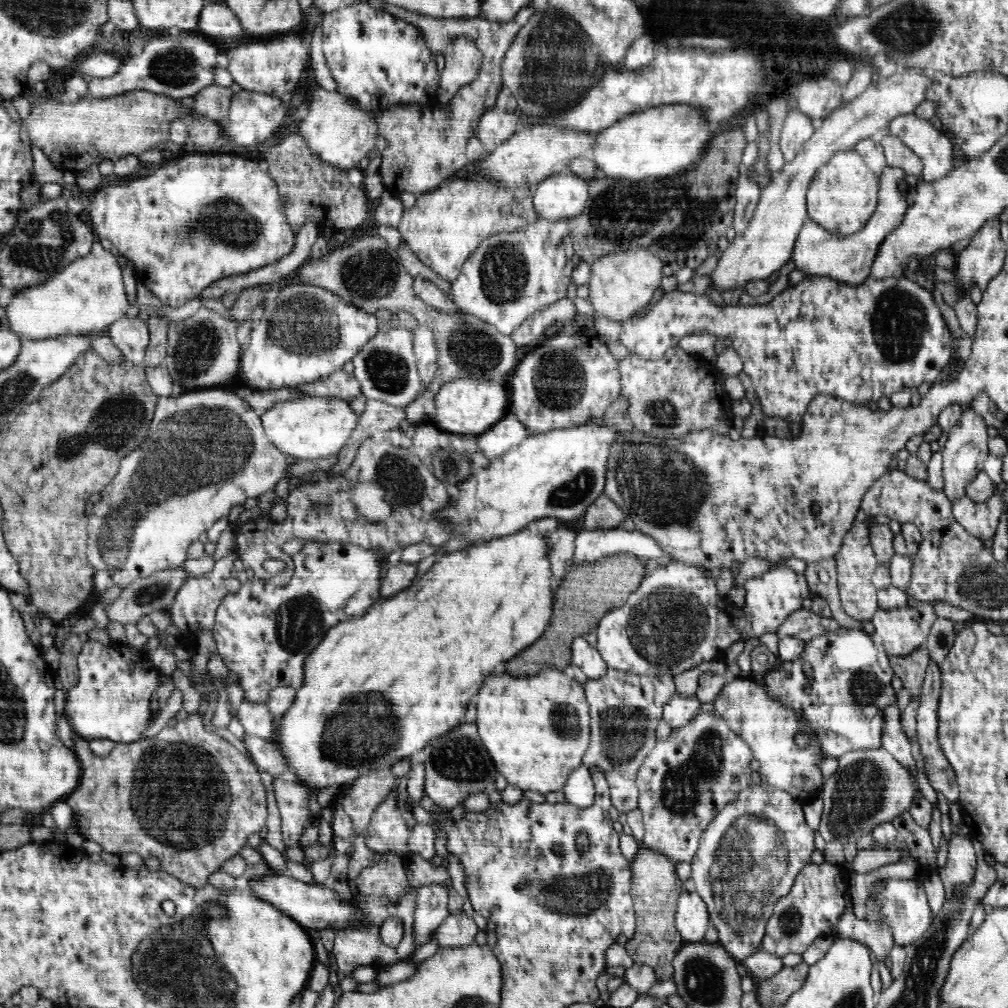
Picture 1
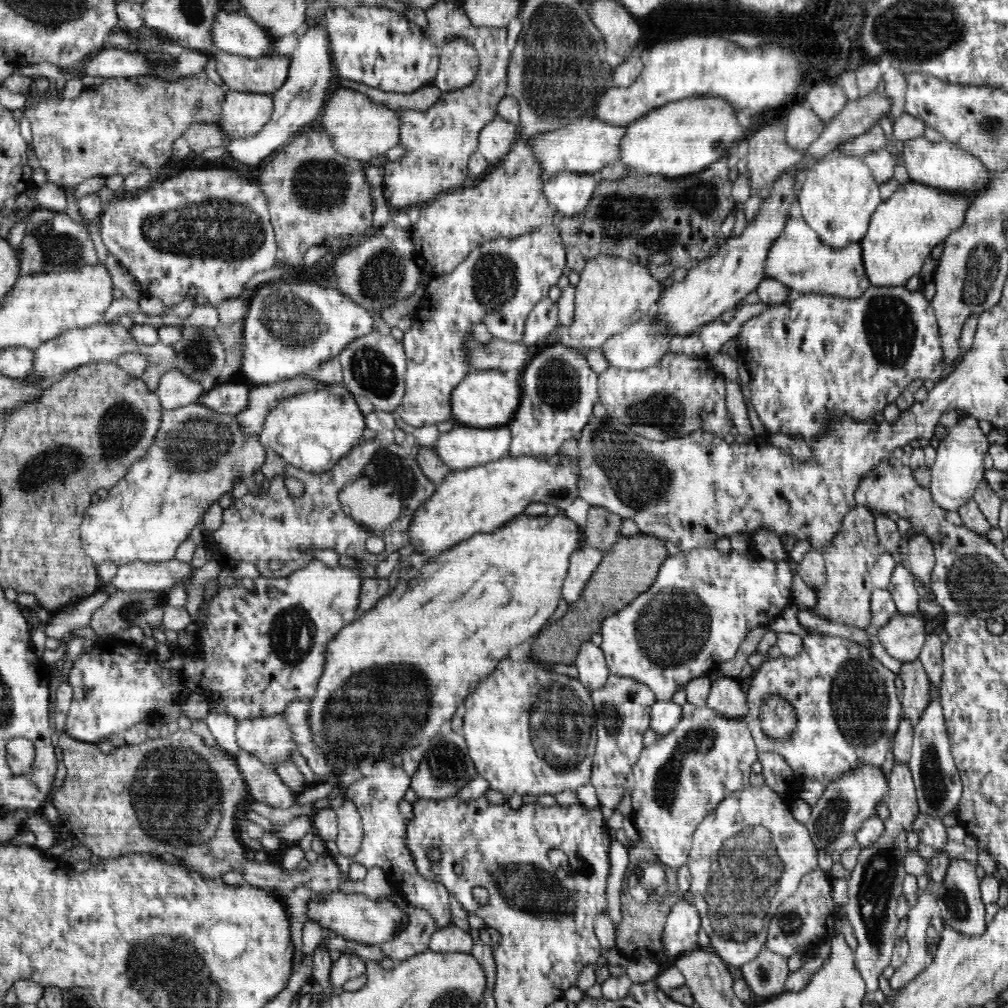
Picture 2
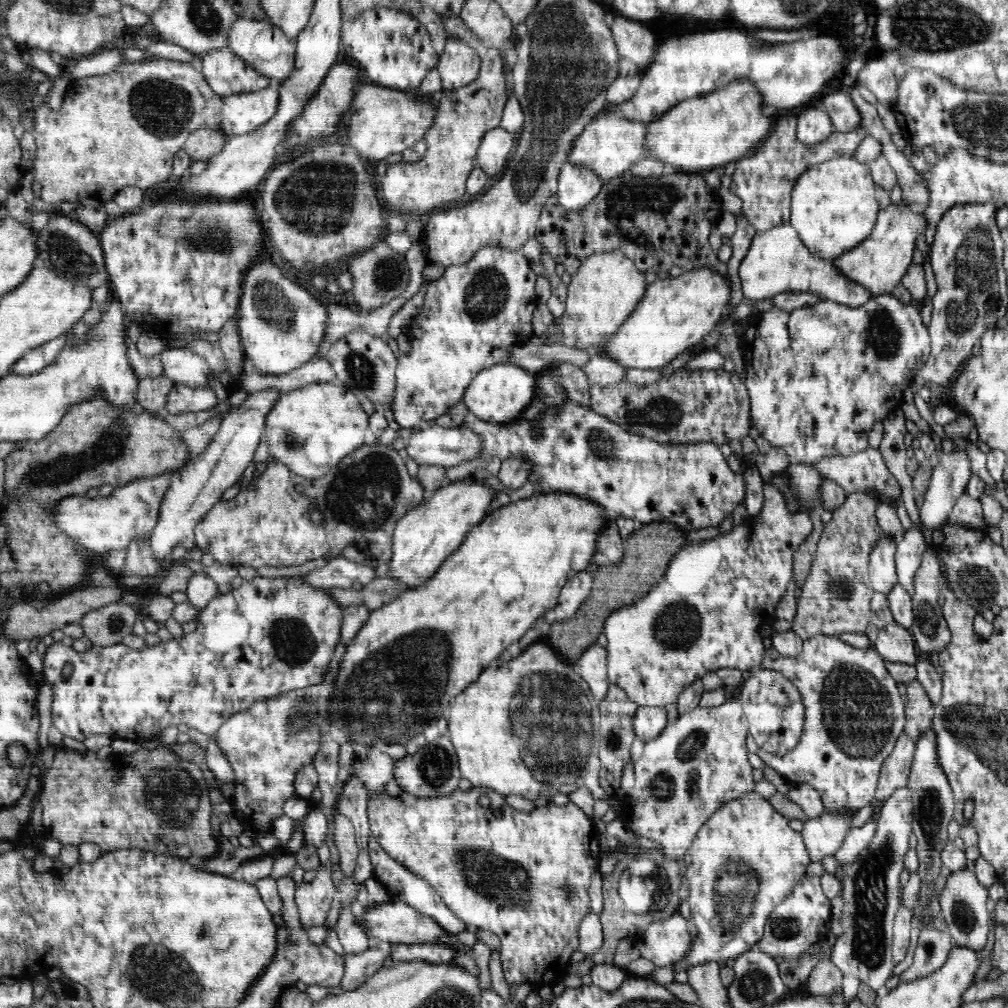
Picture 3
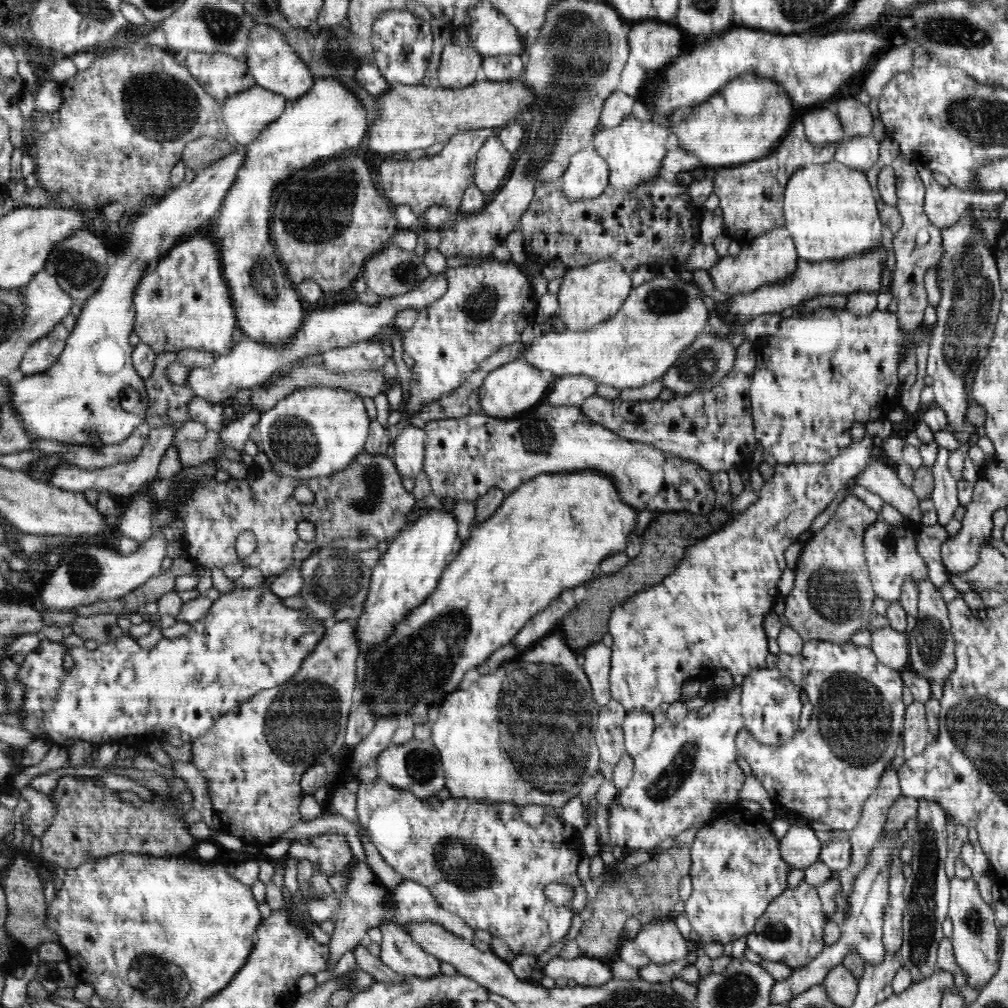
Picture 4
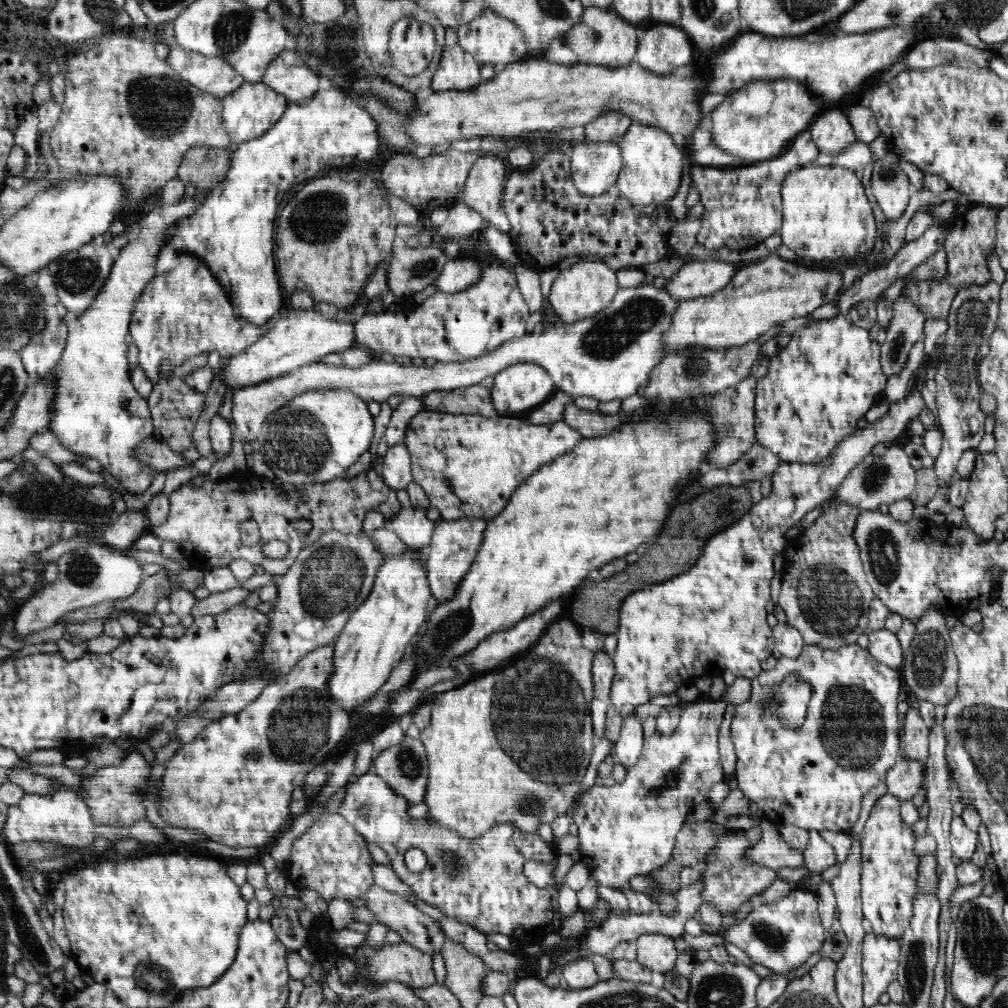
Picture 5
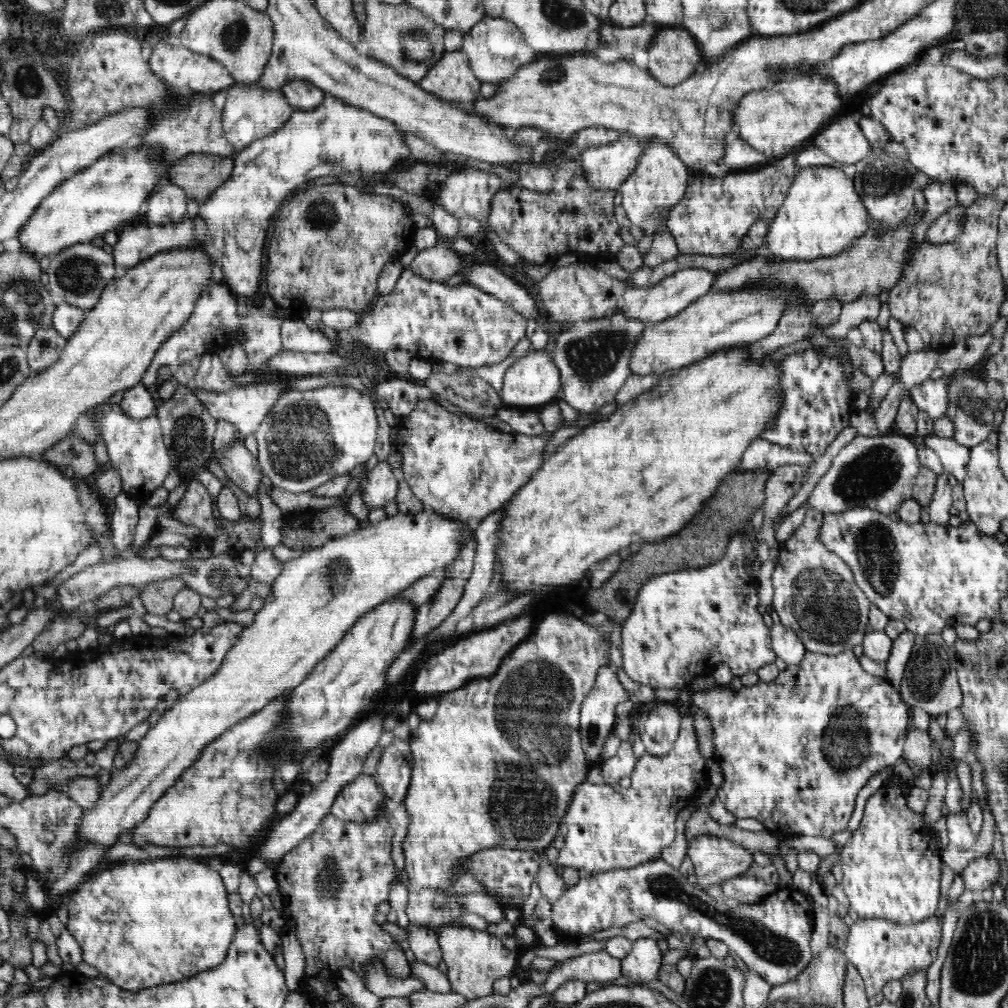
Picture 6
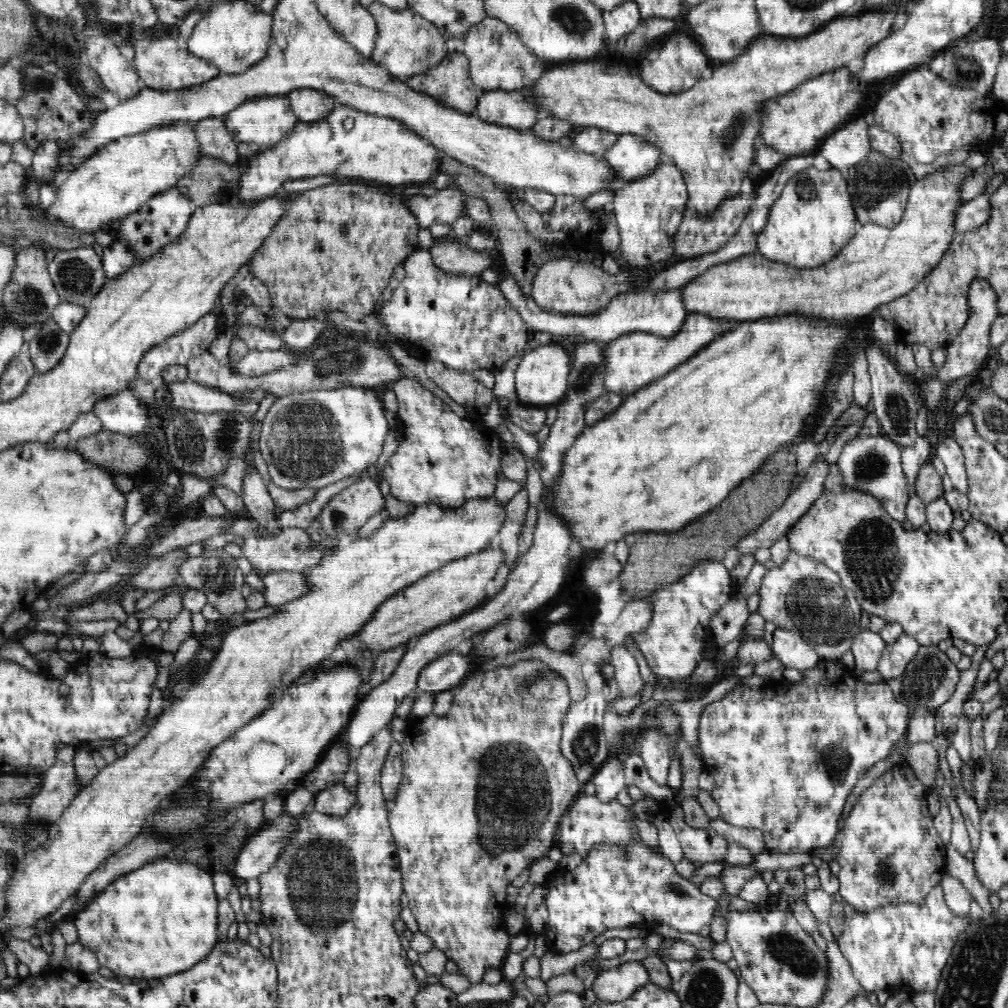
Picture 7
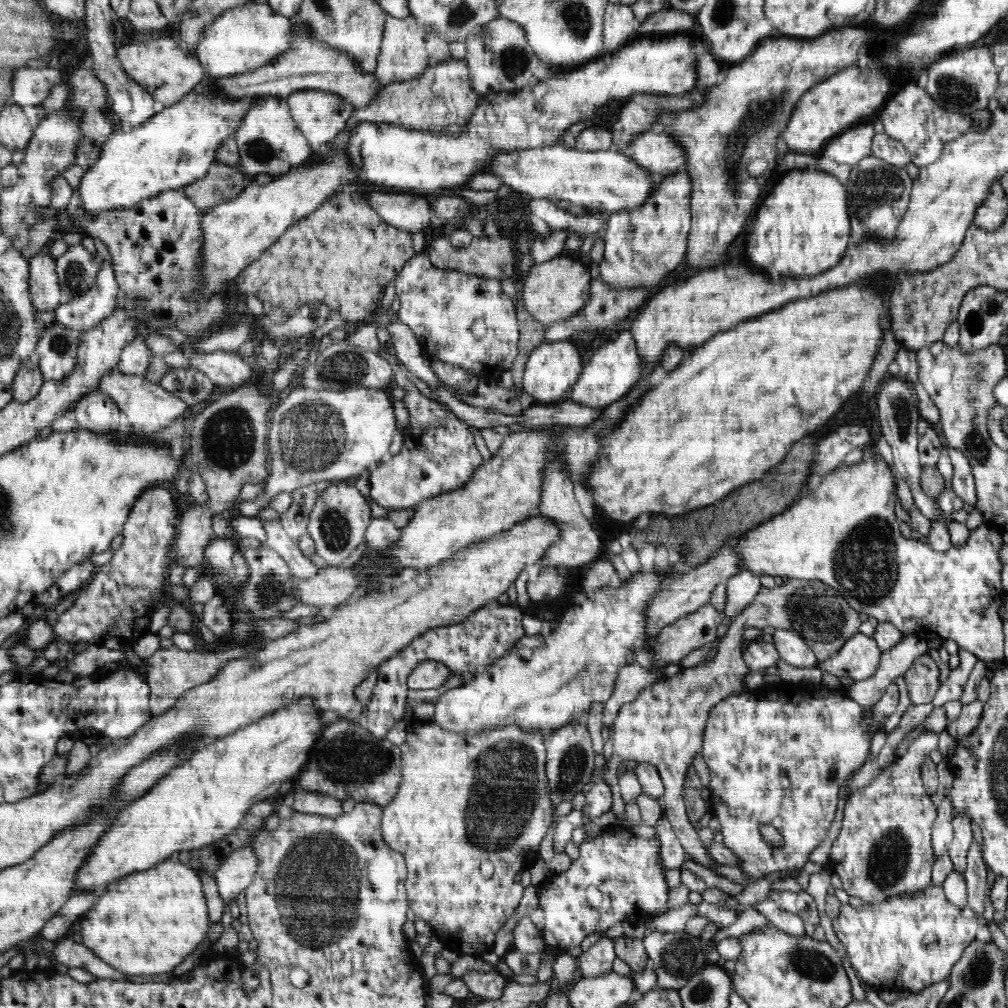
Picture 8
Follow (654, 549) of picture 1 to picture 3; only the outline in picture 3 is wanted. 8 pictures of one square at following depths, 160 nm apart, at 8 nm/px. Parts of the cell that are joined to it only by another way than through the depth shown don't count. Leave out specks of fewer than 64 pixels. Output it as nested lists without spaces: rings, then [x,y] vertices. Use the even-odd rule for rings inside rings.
[[[586,571],[578,572],[559,591],[558,604],[548,614],[544,614],[544,620],[548,624],[567,619],[575,615],[576,611],[588,599],[591,592],[593,578]]]

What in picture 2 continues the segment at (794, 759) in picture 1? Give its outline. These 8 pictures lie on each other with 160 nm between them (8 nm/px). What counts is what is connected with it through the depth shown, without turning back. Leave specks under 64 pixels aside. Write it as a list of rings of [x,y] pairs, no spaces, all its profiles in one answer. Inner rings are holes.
[[[730,677],[719,678],[712,682],[706,706],[723,717],[740,717],[744,721],[746,712],[744,690]],[[757,750],[757,759],[762,764],[761,773],[766,785],[782,796],[784,801],[800,800],[803,776],[795,774],[782,756],[775,752],[759,752]]]

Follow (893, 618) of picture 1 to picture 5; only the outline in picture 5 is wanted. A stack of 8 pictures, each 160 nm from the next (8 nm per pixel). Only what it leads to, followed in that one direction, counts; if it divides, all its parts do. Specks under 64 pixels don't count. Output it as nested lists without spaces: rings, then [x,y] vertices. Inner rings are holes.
[[[880,629],[869,634],[869,645],[867,649],[870,654],[882,664],[890,668],[899,669],[904,662],[898,637],[888,629]]]

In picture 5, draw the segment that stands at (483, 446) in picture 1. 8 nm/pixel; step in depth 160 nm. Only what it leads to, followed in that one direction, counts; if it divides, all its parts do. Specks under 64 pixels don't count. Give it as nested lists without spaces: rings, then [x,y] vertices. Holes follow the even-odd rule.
[[[405,434],[403,439],[391,446],[384,456],[384,462],[382,462],[382,480],[385,482],[385,485],[390,487],[392,491],[406,489],[408,484],[413,482],[412,474],[412,458],[410,453],[408,453],[407,444],[405,443]]]

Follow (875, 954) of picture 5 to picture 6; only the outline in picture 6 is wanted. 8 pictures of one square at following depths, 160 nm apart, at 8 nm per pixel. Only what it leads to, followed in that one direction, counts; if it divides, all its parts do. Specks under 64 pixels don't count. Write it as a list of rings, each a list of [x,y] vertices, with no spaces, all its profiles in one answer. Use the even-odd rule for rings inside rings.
[[[934,914],[919,923],[905,925],[879,918],[855,917],[849,928],[843,954],[862,977],[870,1004],[876,1004],[874,996],[883,992],[882,988],[888,981],[901,980],[916,970],[927,970],[936,960],[943,934],[943,920]]]

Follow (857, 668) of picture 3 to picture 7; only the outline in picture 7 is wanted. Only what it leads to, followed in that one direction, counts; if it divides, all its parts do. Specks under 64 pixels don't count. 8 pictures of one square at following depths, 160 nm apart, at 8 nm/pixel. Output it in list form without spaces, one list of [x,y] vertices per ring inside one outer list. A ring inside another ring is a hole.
[[[821,659],[810,670],[802,671],[803,679],[790,682],[790,686],[779,688],[768,684],[764,690],[752,690],[746,686],[736,686],[720,700],[710,702],[702,708],[698,724],[698,740],[701,748],[704,770],[712,774],[714,788],[711,795],[720,807],[720,819],[738,828],[756,828],[762,831],[766,849],[774,853],[812,853],[813,849],[830,846],[838,832],[838,821],[843,814],[846,799],[852,788],[864,773],[876,762],[886,758],[894,744],[901,744],[905,737],[911,710],[896,700],[888,683],[863,683],[856,679],[853,669],[848,669],[840,660]]]

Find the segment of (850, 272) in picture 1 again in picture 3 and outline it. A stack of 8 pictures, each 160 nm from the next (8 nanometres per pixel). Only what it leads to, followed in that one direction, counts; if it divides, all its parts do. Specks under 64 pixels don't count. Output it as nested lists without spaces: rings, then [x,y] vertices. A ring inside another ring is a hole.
[[[791,224],[754,235],[749,250],[740,263],[738,274],[745,301],[760,302],[762,299],[772,299],[778,293],[800,291],[820,295],[828,301],[850,308],[858,308],[872,296],[861,284],[841,274],[839,268],[835,268],[835,259],[818,258],[808,252]]]

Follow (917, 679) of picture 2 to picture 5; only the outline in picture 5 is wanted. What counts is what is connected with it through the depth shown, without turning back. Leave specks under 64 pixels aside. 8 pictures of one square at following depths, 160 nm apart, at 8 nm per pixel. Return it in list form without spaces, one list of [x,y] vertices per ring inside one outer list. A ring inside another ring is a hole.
[[[909,707],[904,723],[903,737],[908,758],[925,763],[928,758],[929,728],[924,724],[919,709]]]

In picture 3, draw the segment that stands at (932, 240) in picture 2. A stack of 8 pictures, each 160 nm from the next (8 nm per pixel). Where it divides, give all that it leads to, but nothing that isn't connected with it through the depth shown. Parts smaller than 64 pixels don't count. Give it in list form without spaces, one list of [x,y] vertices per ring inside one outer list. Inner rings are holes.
[[[905,200],[896,207],[891,204],[885,209],[879,209],[876,224],[870,236],[858,246],[851,248],[844,254],[835,258],[835,268],[846,278],[861,284],[873,296],[891,293],[901,278],[907,273],[912,264],[912,254],[916,250],[914,241],[918,232],[924,234],[926,228],[925,214],[917,214],[909,209]]]

